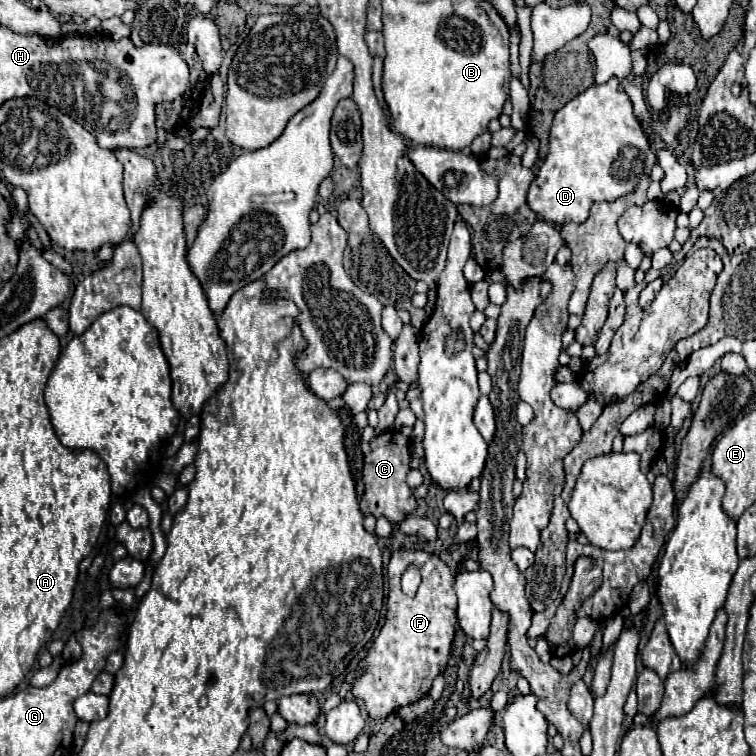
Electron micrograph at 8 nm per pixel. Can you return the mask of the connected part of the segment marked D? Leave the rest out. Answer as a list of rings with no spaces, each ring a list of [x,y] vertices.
[[[613,77],[603,85],[591,85],[555,113],[549,153],[529,187],[527,205],[537,217],[553,225],[583,223],[595,201],[615,201],[627,195],[643,179],[643,169],[649,177],[653,163],[657,157],[633,115],[633,105]]]

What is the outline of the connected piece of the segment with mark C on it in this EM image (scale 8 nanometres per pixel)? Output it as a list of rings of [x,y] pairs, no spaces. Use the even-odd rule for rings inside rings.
[[[389,429],[371,441],[371,453],[364,457],[365,490],[359,503],[364,516],[387,517],[389,523],[397,525],[403,521],[403,517],[407,517],[417,507],[411,489],[405,485],[405,475],[409,471],[409,457],[411,457],[409,439],[401,431]]]

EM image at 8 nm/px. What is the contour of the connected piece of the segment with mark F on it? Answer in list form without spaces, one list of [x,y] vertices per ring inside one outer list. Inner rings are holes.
[[[395,549],[389,561],[389,597],[385,625],[373,643],[373,649],[361,661],[369,671],[353,685],[351,693],[355,699],[363,701],[367,715],[375,721],[385,719],[395,709],[411,705],[427,695],[433,679],[445,669],[449,661],[457,597],[453,593],[453,575],[439,557],[427,551]],[[407,565],[417,565],[421,571],[421,585],[415,597],[403,595],[399,587],[399,577]]]

